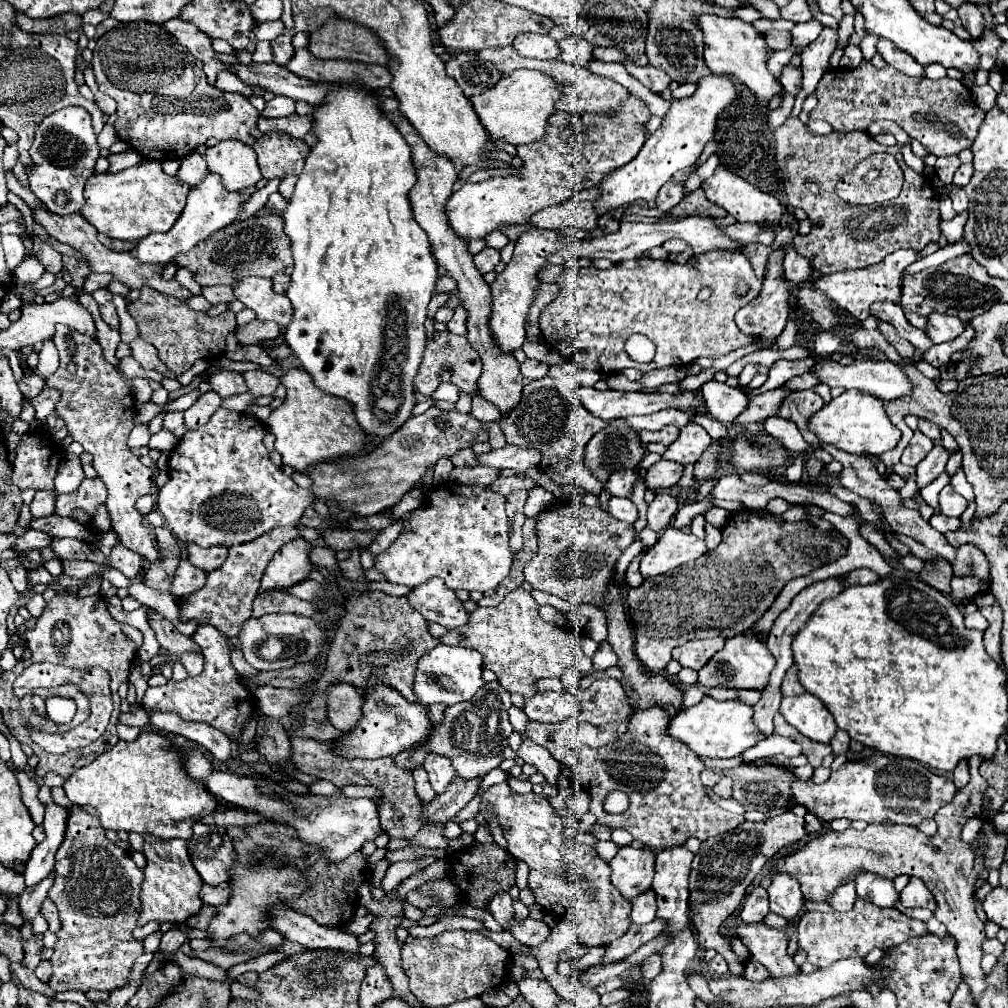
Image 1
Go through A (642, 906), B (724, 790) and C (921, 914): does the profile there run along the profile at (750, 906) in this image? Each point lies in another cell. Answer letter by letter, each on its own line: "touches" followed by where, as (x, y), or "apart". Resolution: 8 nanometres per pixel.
A: apart
B: apart
C: apart

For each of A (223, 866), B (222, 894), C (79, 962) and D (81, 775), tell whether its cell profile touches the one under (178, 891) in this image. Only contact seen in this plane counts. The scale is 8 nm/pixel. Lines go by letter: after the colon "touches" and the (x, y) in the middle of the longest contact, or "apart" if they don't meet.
A: touches (192, 863)
B: touches (199, 894)
C: touches (139, 897)
D: touches (164, 839)

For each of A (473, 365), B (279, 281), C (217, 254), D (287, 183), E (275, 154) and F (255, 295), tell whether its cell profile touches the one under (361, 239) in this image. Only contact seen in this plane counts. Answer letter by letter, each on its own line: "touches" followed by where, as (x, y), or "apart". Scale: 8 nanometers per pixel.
A: touches (418, 367)
B: touches (289, 279)
C: touches (288, 239)
D: touches (294, 188)
E: touches (304, 161)
F: touches (292, 310)

